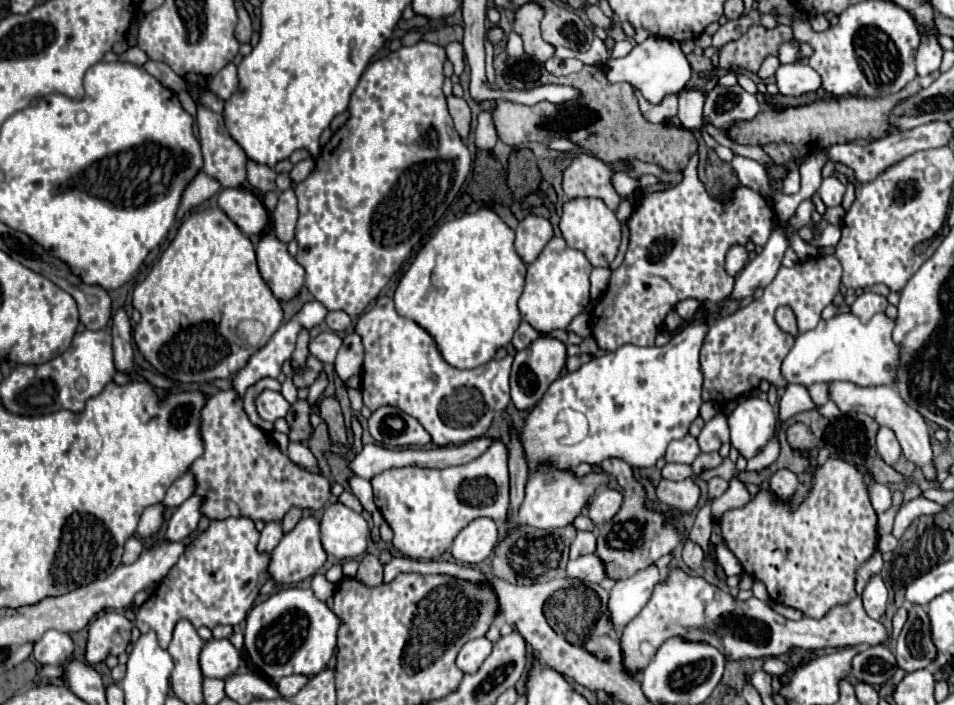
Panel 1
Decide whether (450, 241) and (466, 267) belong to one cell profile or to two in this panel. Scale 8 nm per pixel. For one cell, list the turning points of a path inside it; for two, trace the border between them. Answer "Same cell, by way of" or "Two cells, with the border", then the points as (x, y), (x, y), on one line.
Same cell, by way of (452, 257)

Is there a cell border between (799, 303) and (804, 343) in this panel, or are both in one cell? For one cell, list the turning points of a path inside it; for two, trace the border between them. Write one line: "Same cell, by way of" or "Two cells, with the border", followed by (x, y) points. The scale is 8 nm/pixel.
Two cells, with the border (780, 307), (788, 306), (793, 310), (795, 318), (797, 318), (799, 334), (812, 330), (821, 320)

